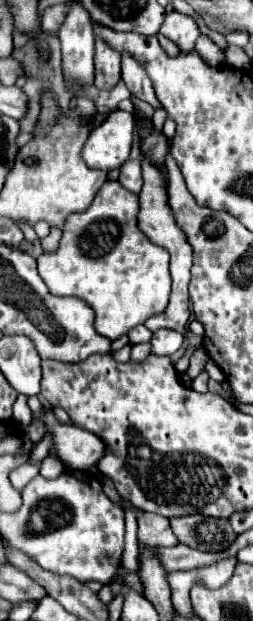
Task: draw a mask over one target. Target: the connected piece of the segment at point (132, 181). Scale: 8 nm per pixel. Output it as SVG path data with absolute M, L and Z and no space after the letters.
M126 161L122 167L120 167L120 177L118 177L120 185L124 189L128 189L130 193L138 193L140 187L142 187L142 167L140 167L140 161Z

